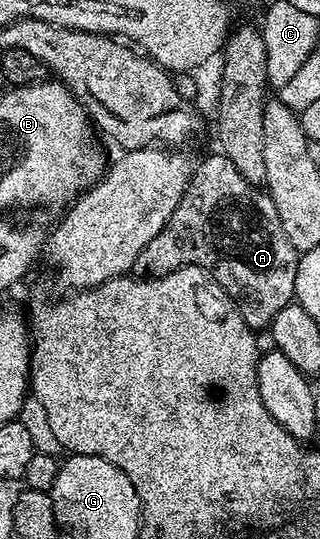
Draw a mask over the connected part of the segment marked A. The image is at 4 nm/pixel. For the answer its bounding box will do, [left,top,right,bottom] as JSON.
[133,152,300,332]

